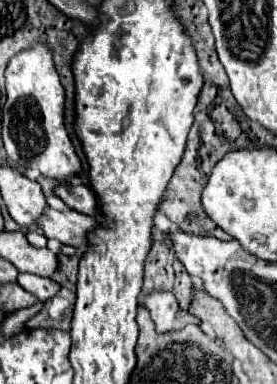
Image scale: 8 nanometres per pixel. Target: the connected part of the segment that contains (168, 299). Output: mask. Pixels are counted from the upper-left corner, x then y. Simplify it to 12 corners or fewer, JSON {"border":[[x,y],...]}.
{"border":[[172,292],[142,300],[160,334],[174,330],[180,306]]}

